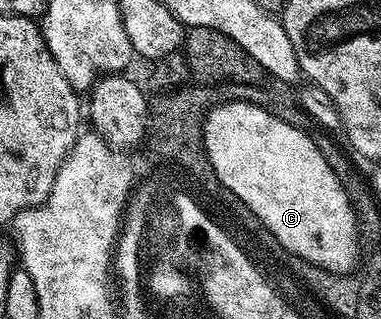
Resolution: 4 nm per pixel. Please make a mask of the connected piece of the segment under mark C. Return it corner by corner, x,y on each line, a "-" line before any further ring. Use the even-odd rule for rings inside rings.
236,98
216,103
207,113
203,122
203,148
217,178
241,198
285,250
326,271
354,273
355,263
361,260
361,225
337,174
329,162
325,162
308,133
297,130
274,111
256,104
246,104
242,98

